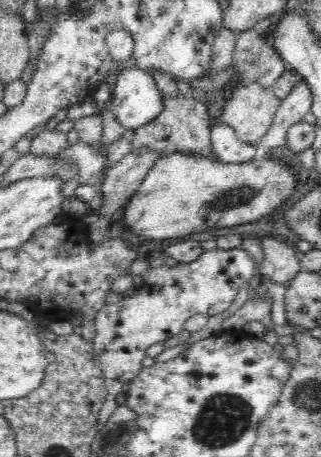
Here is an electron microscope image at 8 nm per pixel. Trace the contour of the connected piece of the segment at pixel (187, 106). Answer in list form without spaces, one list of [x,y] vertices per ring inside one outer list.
[[[163,94],[163,112],[151,120],[149,124],[134,130],[130,150],[135,148],[150,148],[159,154],[185,153],[197,158],[213,157],[212,142],[210,137],[211,122],[207,115],[206,103],[199,102],[191,95],[176,94],[175,96]]]

